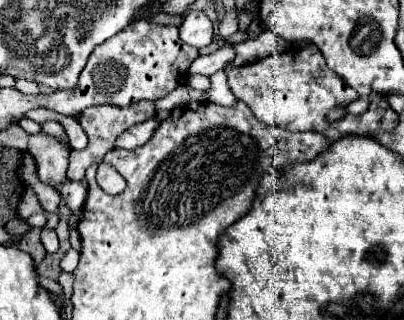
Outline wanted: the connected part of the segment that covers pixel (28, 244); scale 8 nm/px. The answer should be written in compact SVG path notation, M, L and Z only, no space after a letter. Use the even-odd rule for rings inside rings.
M43 227L29 229L29 231L21 237L21 241L17 243L17 247L21 247L23 251L29 251L29 253L33 255L35 263L41 263L43 257L47 255L47 251L45 251L45 247L43 247L43 243L41 243L41 231L43 231Z

